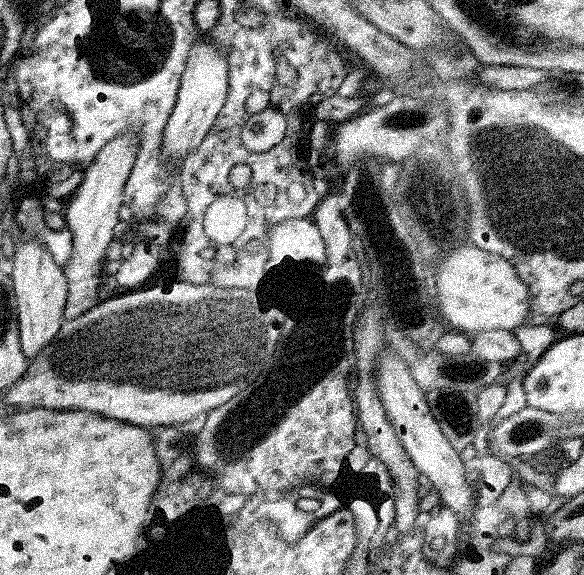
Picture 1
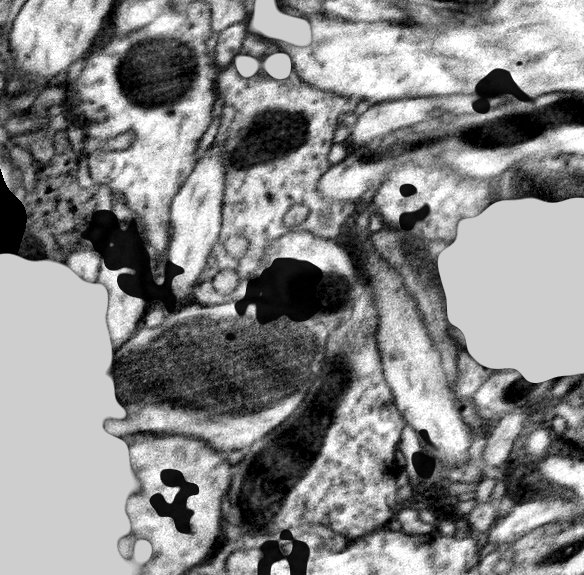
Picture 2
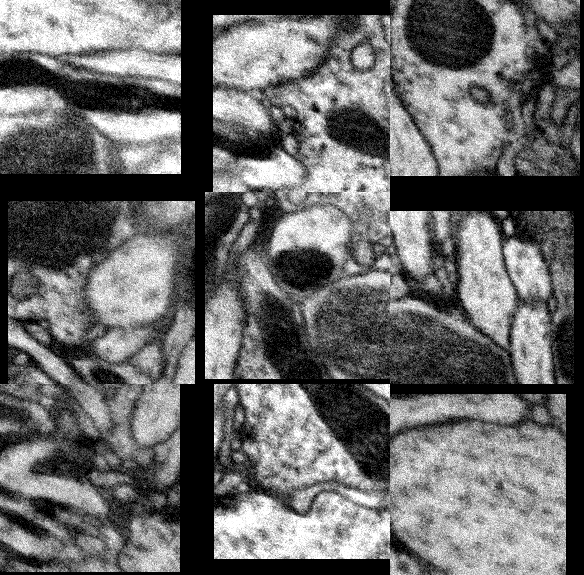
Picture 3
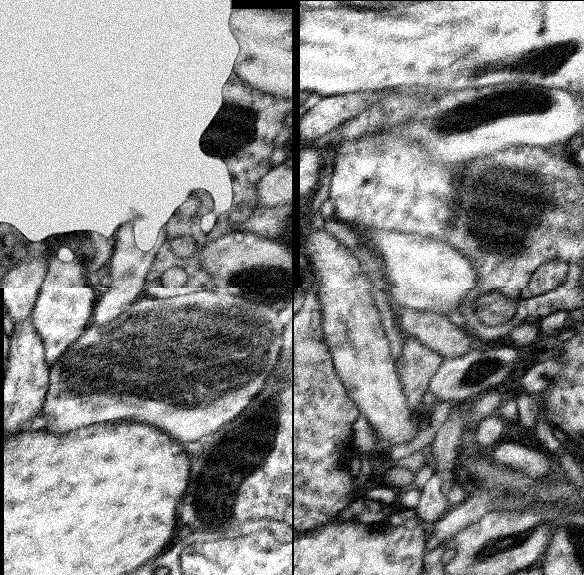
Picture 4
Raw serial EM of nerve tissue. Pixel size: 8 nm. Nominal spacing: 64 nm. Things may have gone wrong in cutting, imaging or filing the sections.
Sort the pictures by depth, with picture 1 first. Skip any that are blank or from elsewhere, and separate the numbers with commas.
1, 3, 2, 4

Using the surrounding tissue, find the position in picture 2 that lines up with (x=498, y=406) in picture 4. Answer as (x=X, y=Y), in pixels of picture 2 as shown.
(x=549, y=418)

